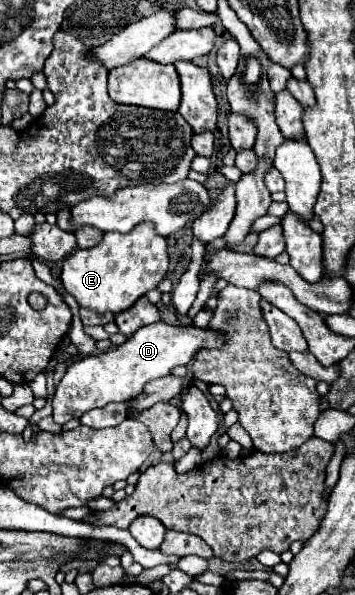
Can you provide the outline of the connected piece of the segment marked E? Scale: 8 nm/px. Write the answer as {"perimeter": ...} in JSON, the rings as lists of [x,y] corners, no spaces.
{"perimeter":[[[141,223],[135,229],[131,229],[129,233],[105,233],[101,243],[97,247],[91,249],[77,249],[73,251],[61,267],[61,283],[65,287],[65,291],[69,295],[73,295],[79,303],[79,307],[89,309],[97,315],[105,315],[105,313],[123,313],[125,309],[129,309],[139,297],[143,297],[147,291],[155,289],[161,279],[165,277],[169,267],[169,255],[167,255],[167,241],[165,237],[157,235],[153,231],[151,223]]]}

